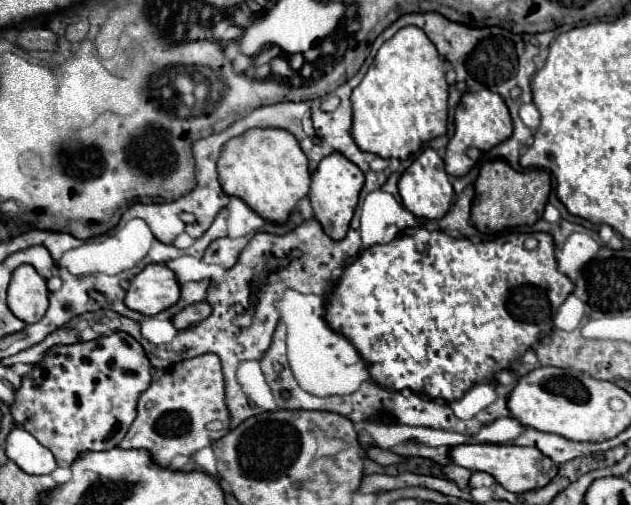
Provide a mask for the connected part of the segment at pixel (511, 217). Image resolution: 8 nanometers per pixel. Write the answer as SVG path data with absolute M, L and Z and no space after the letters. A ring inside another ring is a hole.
M489 161L481 167L475 181L475 199L471 209L471 223L485 235L495 235L505 227L533 225L543 217L547 197L551 191L551 175L543 169L519 173L505 161Z

